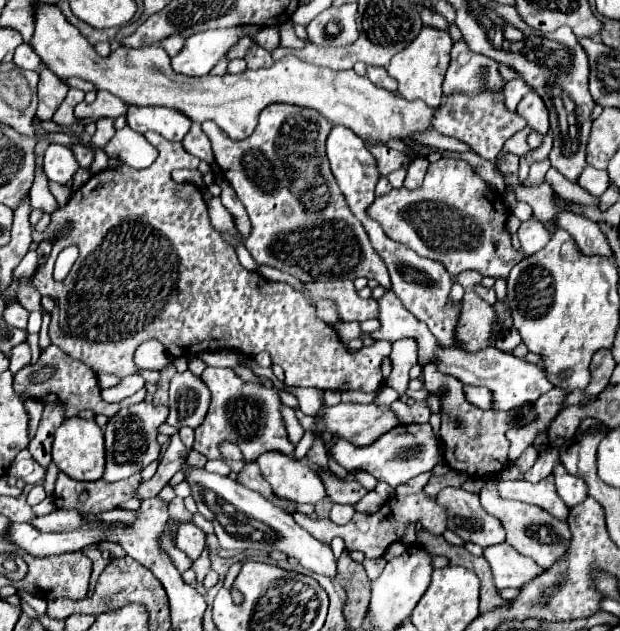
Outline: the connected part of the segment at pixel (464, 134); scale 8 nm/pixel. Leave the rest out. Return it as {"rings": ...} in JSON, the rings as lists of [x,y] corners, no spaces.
{"rings":[[[503,89],[499,91],[483,91],[483,95],[449,95],[439,109],[433,113],[433,129],[441,135],[455,137],[471,147],[473,153],[479,157],[492,161],[498,156],[509,137],[513,137],[517,131],[521,131],[527,123],[523,123],[523,117],[517,113],[511,113],[505,107]]]}

